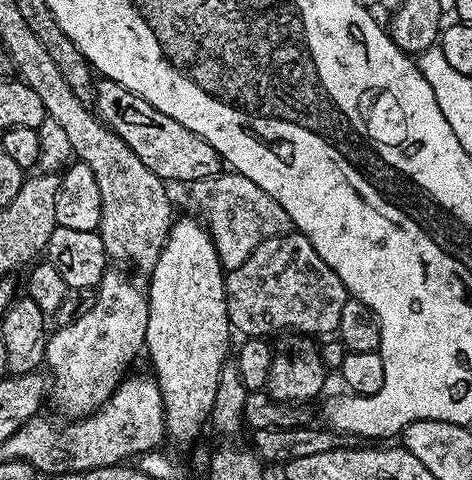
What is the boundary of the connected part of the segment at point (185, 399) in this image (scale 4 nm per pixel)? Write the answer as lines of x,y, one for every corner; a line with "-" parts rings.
176,218
168,235
168,241
157,257
157,265
149,272
151,284
146,284
147,322
146,354
151,354
155,366
153,378
159,384
165,405
166,438
175,443
191,443
199,435
203,423
208,422
213,401
217,397
217,385
223,364
228,362
227,350
231,347
233,328
227,312
225,297
225,272
217,257
217,249
211,234
198,218

